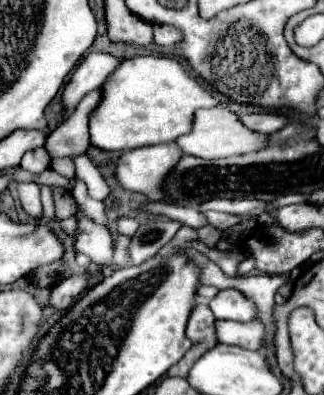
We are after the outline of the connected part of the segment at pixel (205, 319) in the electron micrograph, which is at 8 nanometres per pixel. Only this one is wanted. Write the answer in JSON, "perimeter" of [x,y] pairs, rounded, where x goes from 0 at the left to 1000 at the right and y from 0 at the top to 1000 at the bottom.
{"perimeter":[[[611,770],[593,785],[593,800],[586,800],[580,830],[574,830],[574,851],[593,861],[599,876],[568,896],[568,906],[556,916],[543,916],[519,937],[519,952],[574,957],[574,942],[586,937],[586,922],[599,922],[599,911],[611,911],[611,901],[623,901],[623,891],[660,881],[660,871],[673,866],[667,851],[660,851],[660,795],[648,790],[642,775]]]}

